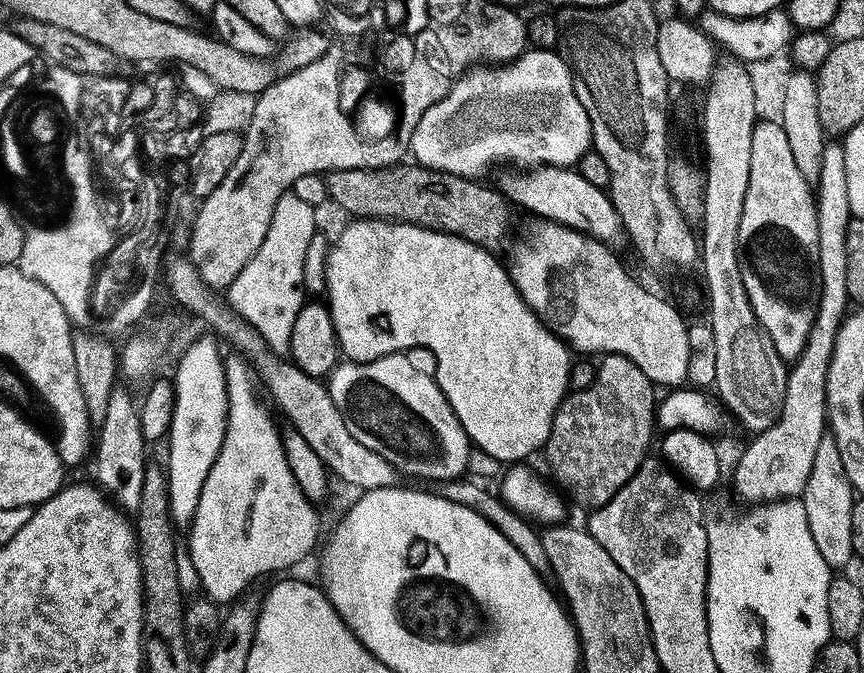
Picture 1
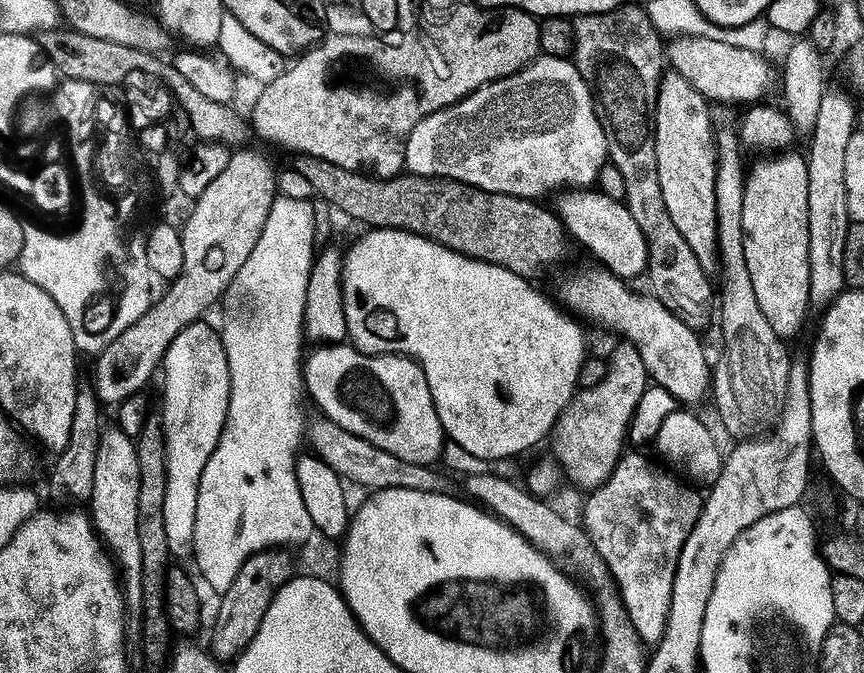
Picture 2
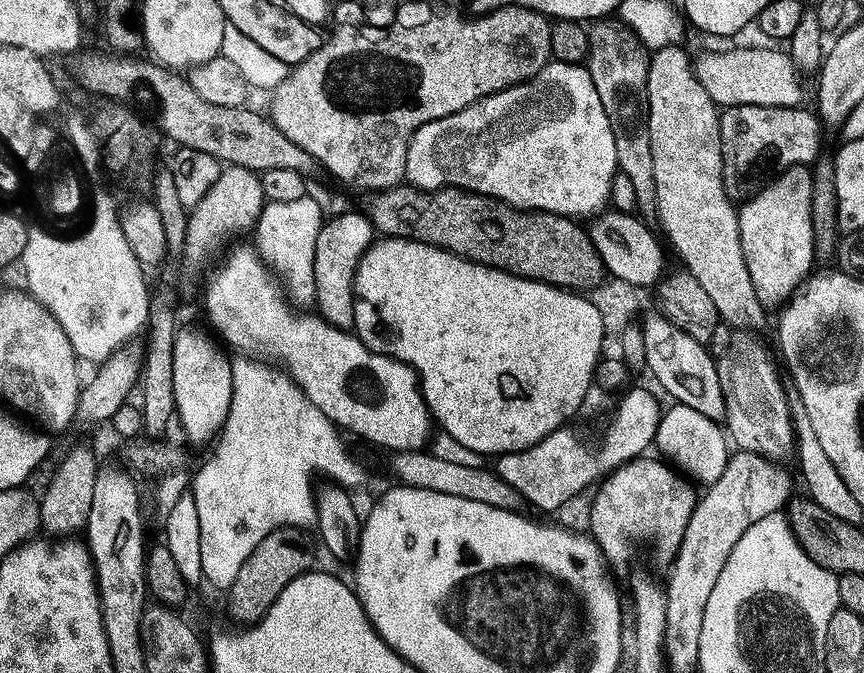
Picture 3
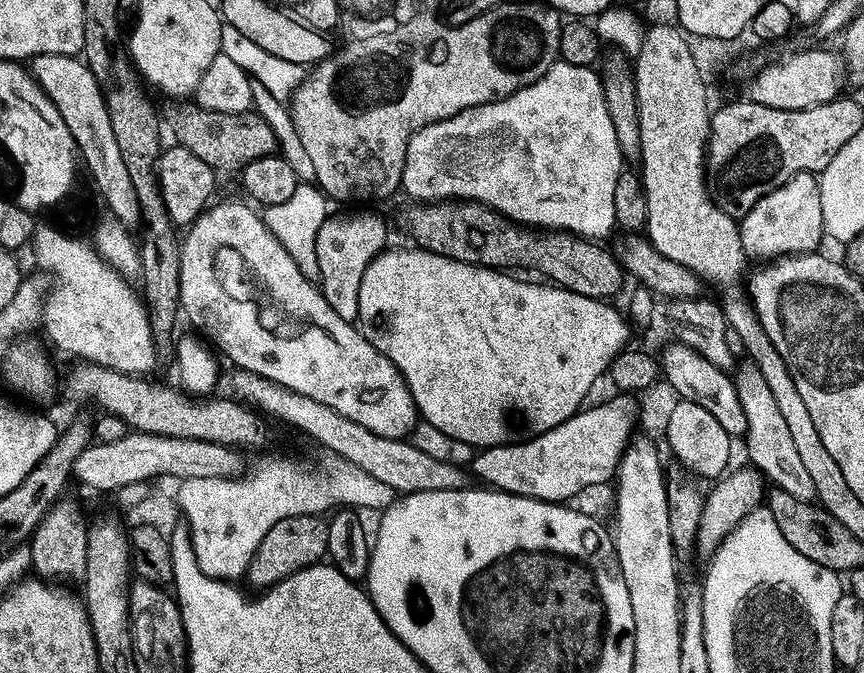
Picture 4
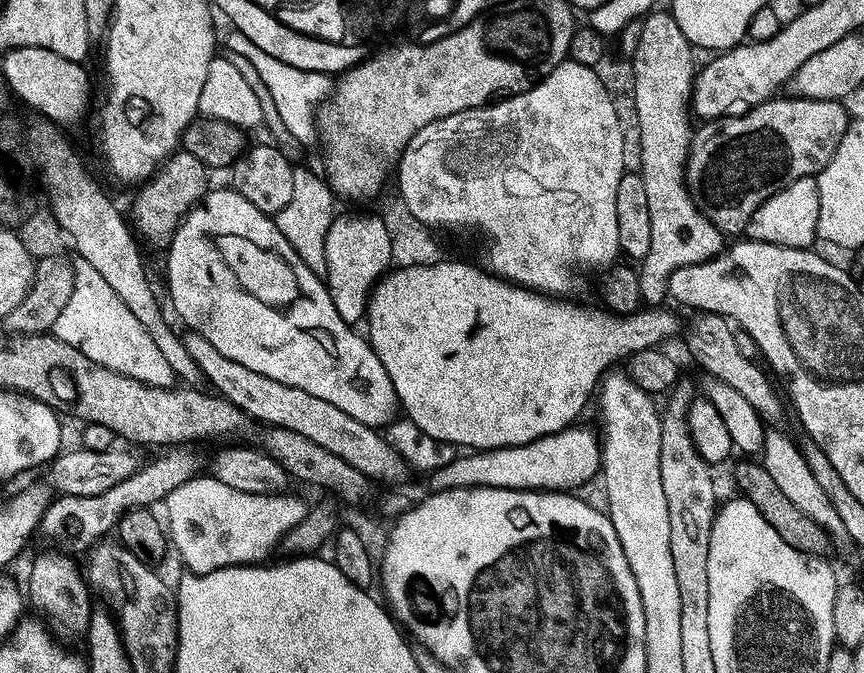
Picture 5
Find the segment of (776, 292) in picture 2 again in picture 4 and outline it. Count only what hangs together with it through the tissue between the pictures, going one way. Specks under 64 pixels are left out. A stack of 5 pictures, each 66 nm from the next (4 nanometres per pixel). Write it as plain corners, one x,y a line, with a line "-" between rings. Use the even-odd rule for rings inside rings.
810,172
794,174
790,182
782,182
778,190
759,200
754,210
739,221
739,226
744,255
760,260
756,262
772,262
782,256
802,256
817,251
821,247
820,239
826,236
819,179

